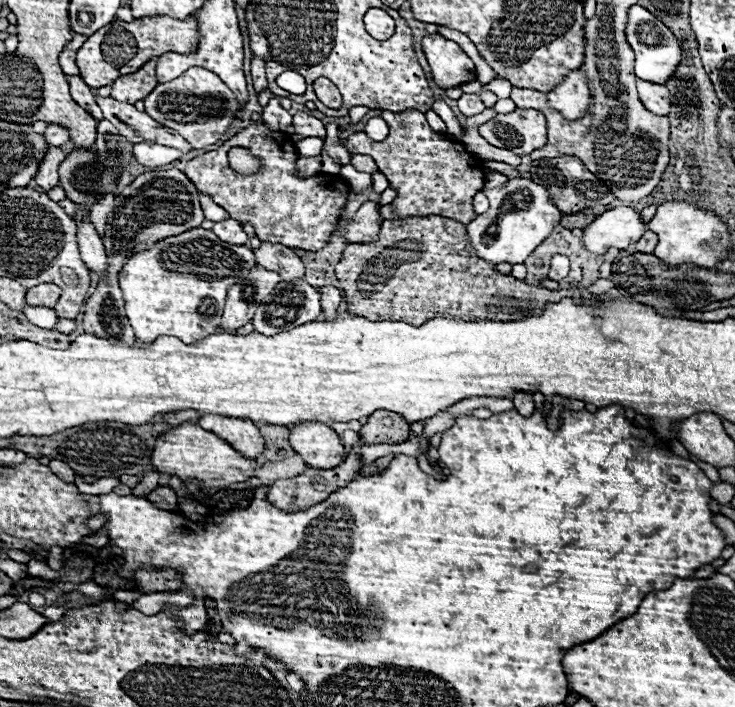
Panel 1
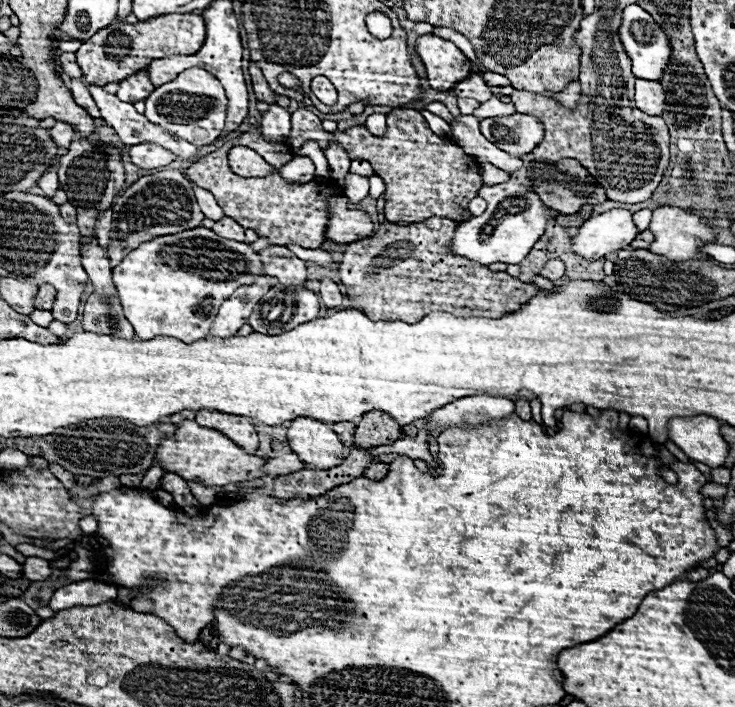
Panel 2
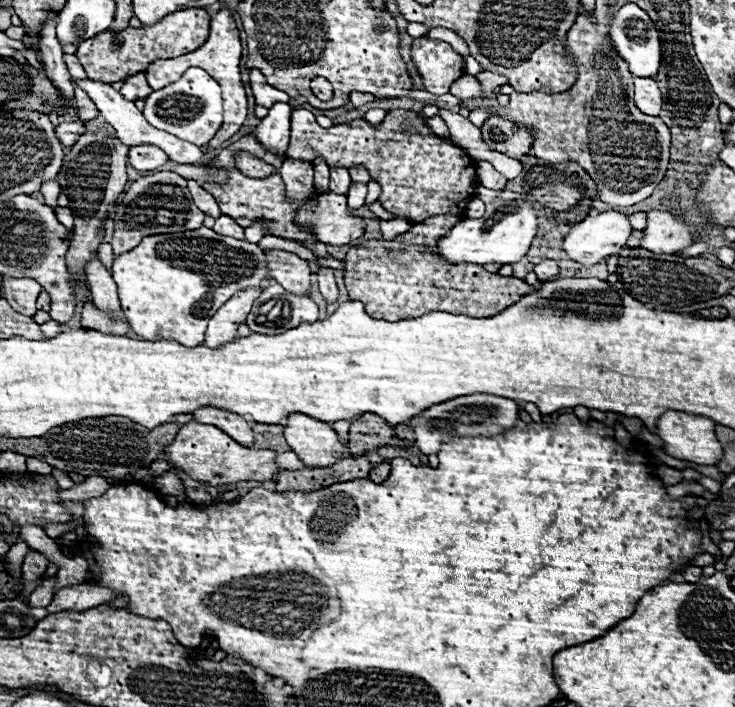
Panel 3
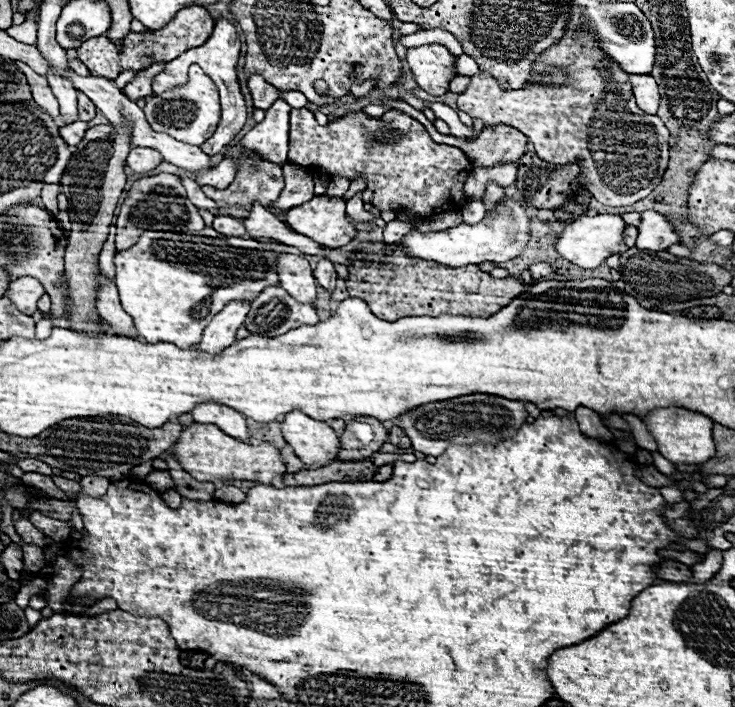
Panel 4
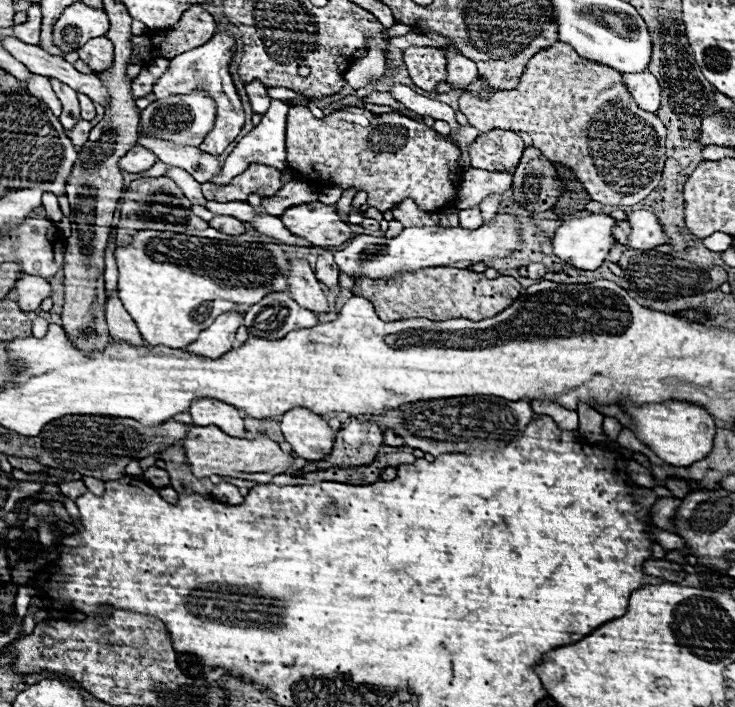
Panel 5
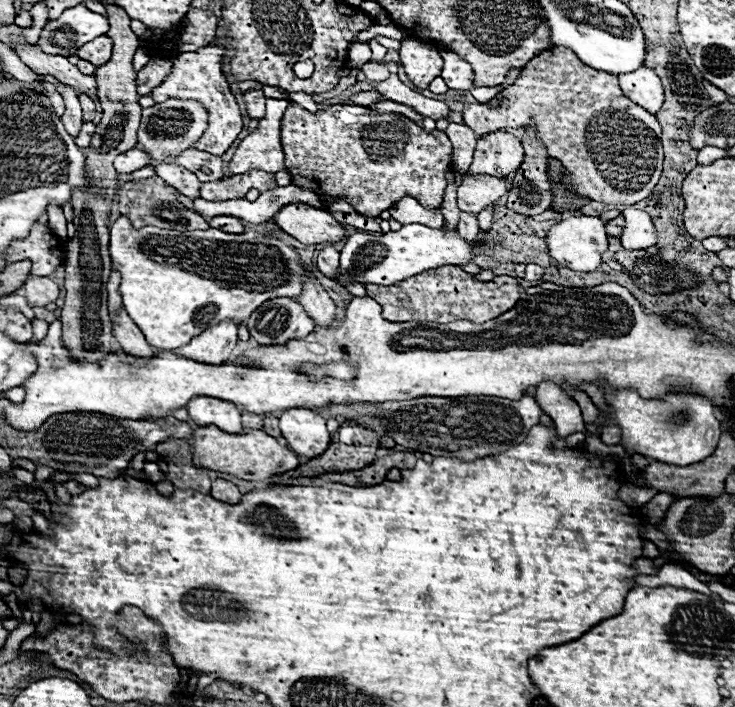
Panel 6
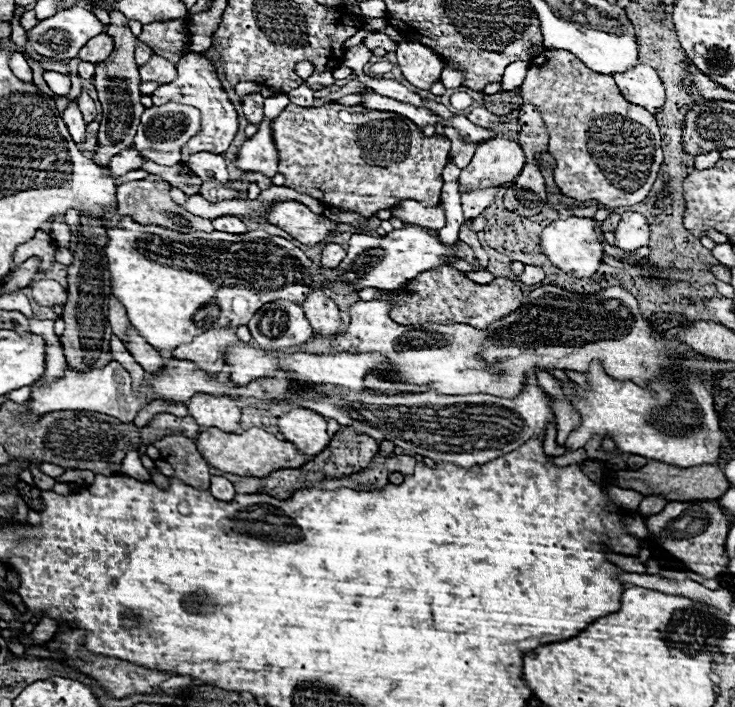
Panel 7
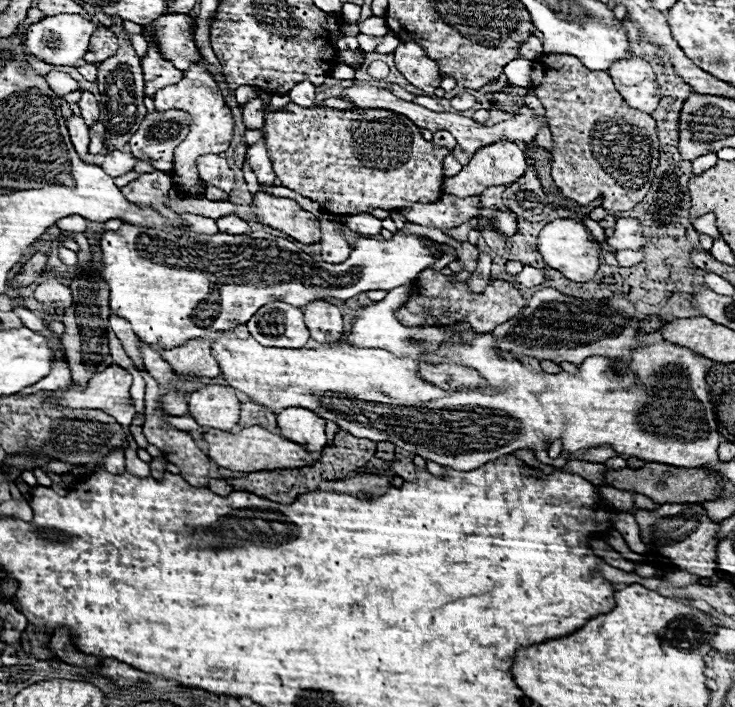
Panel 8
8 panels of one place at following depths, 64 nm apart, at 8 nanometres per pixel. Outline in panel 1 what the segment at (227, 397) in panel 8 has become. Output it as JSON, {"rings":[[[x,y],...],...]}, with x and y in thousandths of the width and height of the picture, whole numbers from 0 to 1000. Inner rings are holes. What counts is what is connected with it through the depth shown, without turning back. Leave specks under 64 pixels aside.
{"rings":[[[280,586],[269,597],[278,608],[294,611],[318,636],[335,648],[351,648],[362,636],[362,625],[343,594],[335,591],[305,591],[299,586]]]}

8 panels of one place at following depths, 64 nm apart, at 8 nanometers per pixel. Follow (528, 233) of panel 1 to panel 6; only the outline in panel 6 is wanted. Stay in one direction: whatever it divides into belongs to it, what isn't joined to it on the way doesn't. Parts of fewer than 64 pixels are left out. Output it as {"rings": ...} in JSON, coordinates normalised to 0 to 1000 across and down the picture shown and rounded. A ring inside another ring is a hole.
{"rings":[[[555,317],[547,320],[541,328],[528,328],[520,334],[509,331],[495,331],[487,328],[476,334],[471,348],[463,356],[463,382],[460,382],[460,402],[473,402],[473,399],[490,399],[490,402],[517,402],[517,405],[533,405],[555,390],[571,388],[585,379],[596,376],[629,376],[637,373],[645,362],[645,354],[653,348],[661,348],[667,342],[667,328],[653,325],[648,334],[648,345],[631,339],[623,325],[618,328],[604,328],[588,325],[574,317]]]}

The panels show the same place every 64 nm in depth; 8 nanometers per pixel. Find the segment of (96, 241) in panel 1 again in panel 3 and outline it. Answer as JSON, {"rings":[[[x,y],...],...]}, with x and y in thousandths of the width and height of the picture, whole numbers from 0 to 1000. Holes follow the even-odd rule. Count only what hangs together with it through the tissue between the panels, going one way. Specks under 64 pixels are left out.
{"rings":[[[128,359],[125,368],[120,368],[117,373],[117,390],[120,390],[120,405],[125,413],[125,424],[133,436],[150,441],[152,447],[161,447],[166,453],[169,444],[163,438],[163,427],[161,427],[161,416],[158,416],[158,402],[150,390],[150,385],[144,382],[144,376],[136,371],[133,359]]]}

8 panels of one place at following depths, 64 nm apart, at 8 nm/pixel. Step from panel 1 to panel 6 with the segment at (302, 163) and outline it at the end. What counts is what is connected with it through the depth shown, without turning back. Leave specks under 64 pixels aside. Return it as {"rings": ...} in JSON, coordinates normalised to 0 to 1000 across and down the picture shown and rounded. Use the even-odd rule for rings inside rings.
{"rings":[[[378,263],[367,272],[354,274],[354,280],[348,286],[337,286],[337,283],[307,283],[307,286],[283,286],[283,283],[264,283],[264,294],[280,306],[305,306],[305,303],[316,303],[327,311],[343,314],[343,317],[356,317],[362,311],[370,311],[378,300],[381,291],[392,291],[397,286],[414,286],[419,291],[427,294],[441,294],[435,277],[424,274],[422,269],[414,269],[408,263]]]}

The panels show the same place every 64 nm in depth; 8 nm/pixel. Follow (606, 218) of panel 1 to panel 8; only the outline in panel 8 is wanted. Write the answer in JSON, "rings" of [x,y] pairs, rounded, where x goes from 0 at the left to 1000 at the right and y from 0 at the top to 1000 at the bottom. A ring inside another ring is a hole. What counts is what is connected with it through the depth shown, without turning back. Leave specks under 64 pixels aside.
{"rings":[[[756,308],[743,317],[732,331],[732,354],[743,373],[759,385],[765,385],[778,399],[800,399],[808,393],[816,376],[816,356],[814,345],[805,339],[795,314],[776,311],[776,308]]]}

